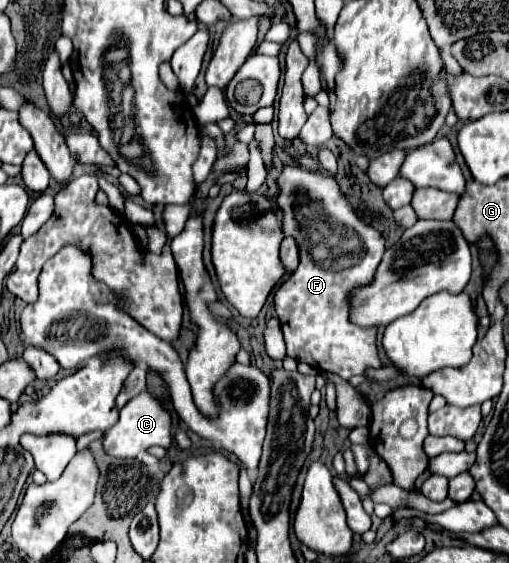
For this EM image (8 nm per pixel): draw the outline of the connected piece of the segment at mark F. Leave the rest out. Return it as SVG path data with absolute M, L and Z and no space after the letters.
M284 165L276 183L276 205L282 213L282 235L294 237L300 251L298 269L286 277L286 281L278 287L274 295L276 313L286 341L286 357L304 361L316 371L338 373L342 379L350 379L352 375L364 375L366 367L380 367L376 351L376 329L362 329L348 321L348 303L344 295L348 295L352 287L368 283L372 279L386 249L384 235L372 225L368 225L356 209L352 209L350 201L346 199L334 177L306 171L300 165Z

